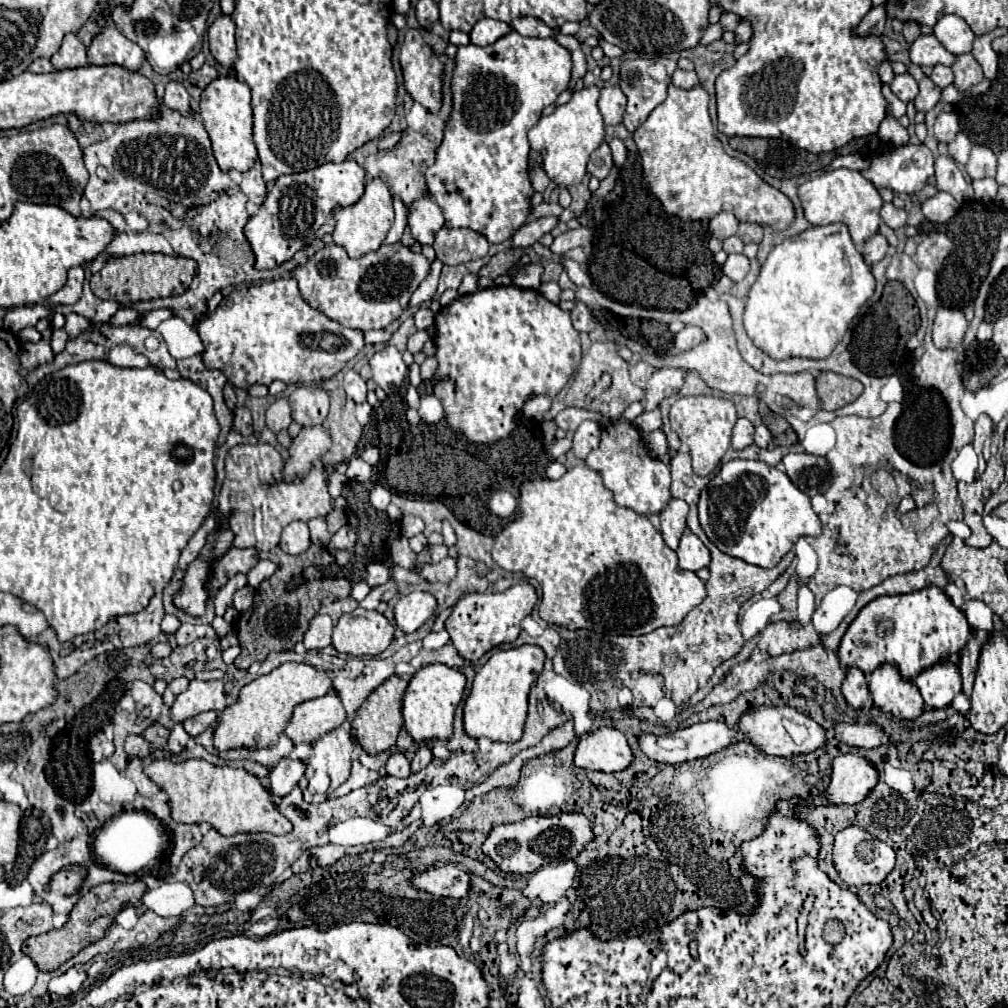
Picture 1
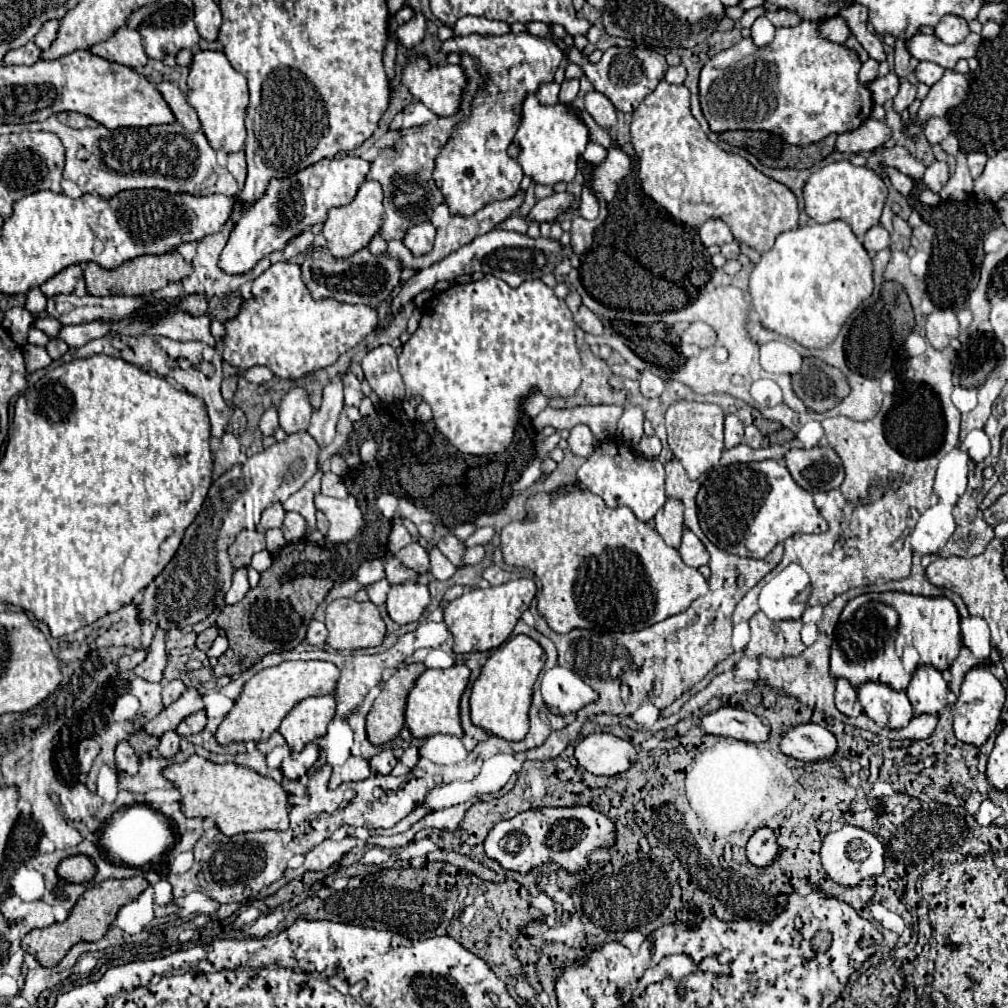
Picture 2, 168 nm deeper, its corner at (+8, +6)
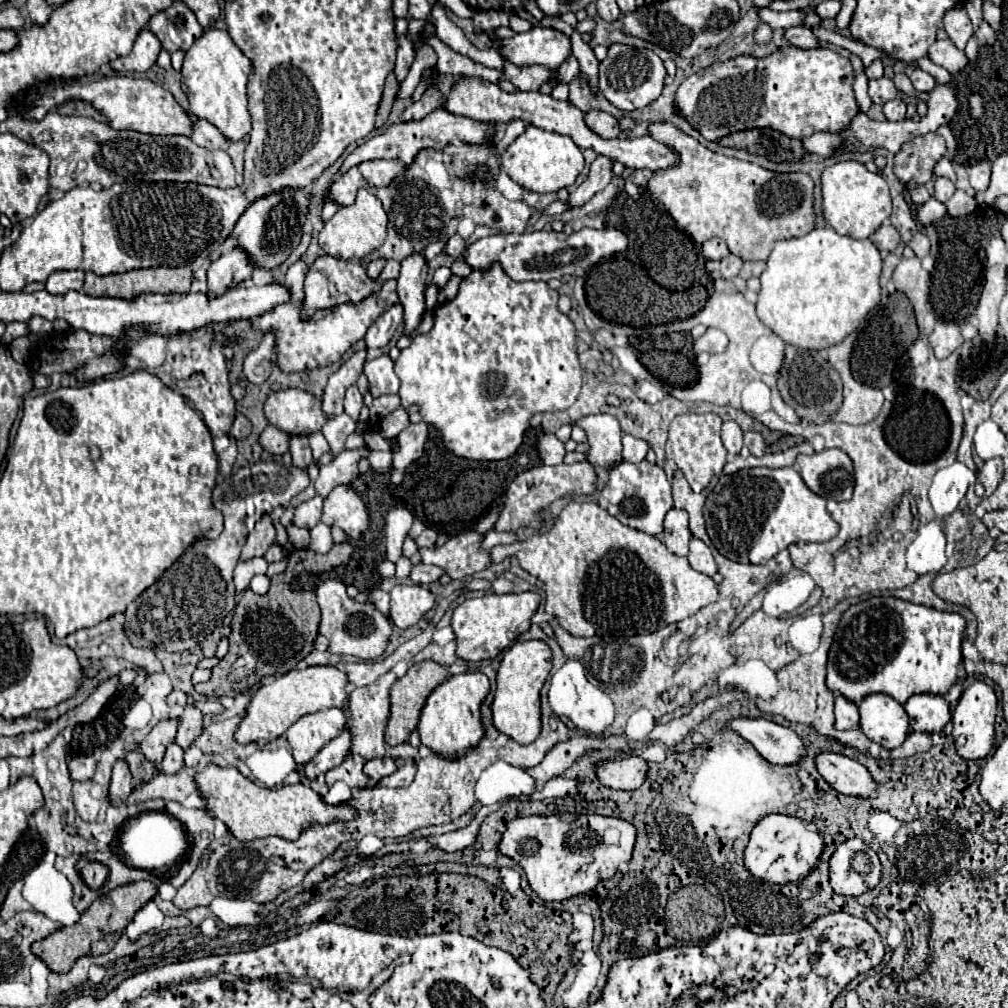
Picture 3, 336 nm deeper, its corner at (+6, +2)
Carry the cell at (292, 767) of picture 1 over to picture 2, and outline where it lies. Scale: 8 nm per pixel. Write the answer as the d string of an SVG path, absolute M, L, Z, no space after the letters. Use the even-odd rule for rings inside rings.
M307 744L301 752L291 752L289 756L283 758L281 764L281 774L289 780L297 780L307 774L307 770L315 764L319 756L319 746L317 744Z

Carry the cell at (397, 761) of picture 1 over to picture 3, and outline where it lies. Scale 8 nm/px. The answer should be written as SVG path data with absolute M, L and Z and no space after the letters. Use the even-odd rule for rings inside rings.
M373 758L373 760L367 760L365 766L363 766L363 772L369 776L371 782L379 782L381 778L393 774L397 770L393 758Z

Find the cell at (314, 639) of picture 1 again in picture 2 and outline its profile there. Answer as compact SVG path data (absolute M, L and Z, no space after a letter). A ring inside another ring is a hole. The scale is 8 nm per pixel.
M311 620L309 628L307 628L307 638L305 638L309 644L313 646L319 646L319 644L325 644L327 640L327 628L323 622L319 620Z

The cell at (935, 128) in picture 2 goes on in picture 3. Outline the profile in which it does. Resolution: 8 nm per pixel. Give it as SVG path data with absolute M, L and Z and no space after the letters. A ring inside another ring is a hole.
M929 132L921 138L913 138L895 154L893 174L907 192L917 186L925 186L933 178L935 164L943 158L943 154L945 140L939 134Z

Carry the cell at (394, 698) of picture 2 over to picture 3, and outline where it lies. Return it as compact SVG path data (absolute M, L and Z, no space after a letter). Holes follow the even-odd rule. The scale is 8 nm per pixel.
M423 660L423 662L417 662L409 668L409 672L399 678L393 688L391 688L391 716L389 716L389 722L387 722L387 730L385 730L385 742L391 744L391 746L397 746L397 744L403 744L409 740L409 734L417 728L417 722L419 722L419 716L421 716L421 710L425 706L425 698L441 684L445 682L445 678L449 678L451 674L447 672L445 666L433 662L433 660Z

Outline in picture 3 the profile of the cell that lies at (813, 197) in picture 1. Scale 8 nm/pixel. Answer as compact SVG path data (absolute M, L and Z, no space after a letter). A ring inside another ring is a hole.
M841 160L825 168L823 176L823 214L829 226L839 234L847 234L855 240L869 238L889 216L891 216L891 196L887 182L865 168L857 160Z

